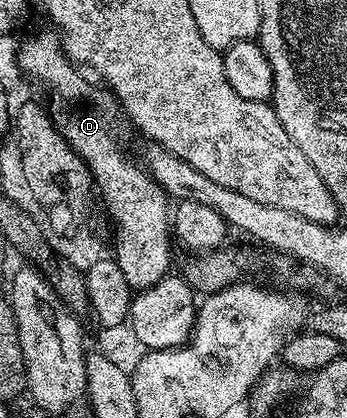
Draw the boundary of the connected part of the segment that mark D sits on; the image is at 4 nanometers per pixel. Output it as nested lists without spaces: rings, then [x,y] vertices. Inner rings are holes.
[[[51,32],[36,33],[26,38],[16,53],[16,61],[30,80],[37,81],[48,92],[46,108],[49,117],[66,143],[70,143],[73,151],[88,164],[98,195],[100,191],[113,223],[120,228],[114,259],[118,267],[122,267],[126,283],[130,283],[133,291],[149,289],[173,272],[170,198],[137,158],[136,162],[120,150],[124,145],[126,114],[115,93],[103,84],[91,85],[64,52],[59,32]]]

